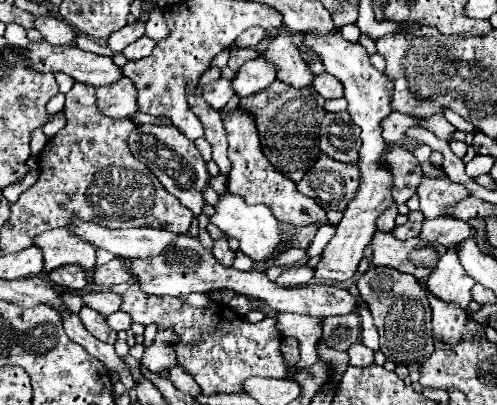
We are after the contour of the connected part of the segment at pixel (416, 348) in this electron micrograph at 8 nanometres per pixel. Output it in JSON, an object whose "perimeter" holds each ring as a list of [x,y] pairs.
{"perimeter":[[[371,266],[357,280],[357,288],[359,296],[373,314],[373,322],[381,336],[381,352],[387,356],[387,360],[393,360],[395,364],[413,364],[425,362],[433,354],[431,308],[425,290],[415,276],[395,272],[395,268]]]}

